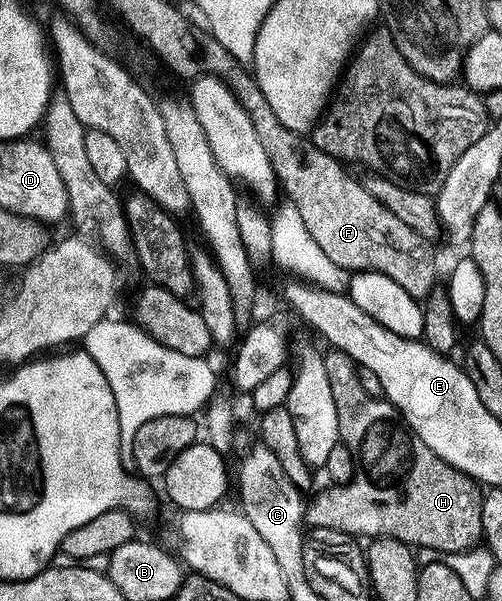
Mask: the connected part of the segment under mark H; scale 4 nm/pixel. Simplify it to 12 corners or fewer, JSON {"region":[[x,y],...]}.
{"region":[[323,354],[349,485],[309,530],[438,555],[485,540],[482,489],[451,469],[350,355]]}

